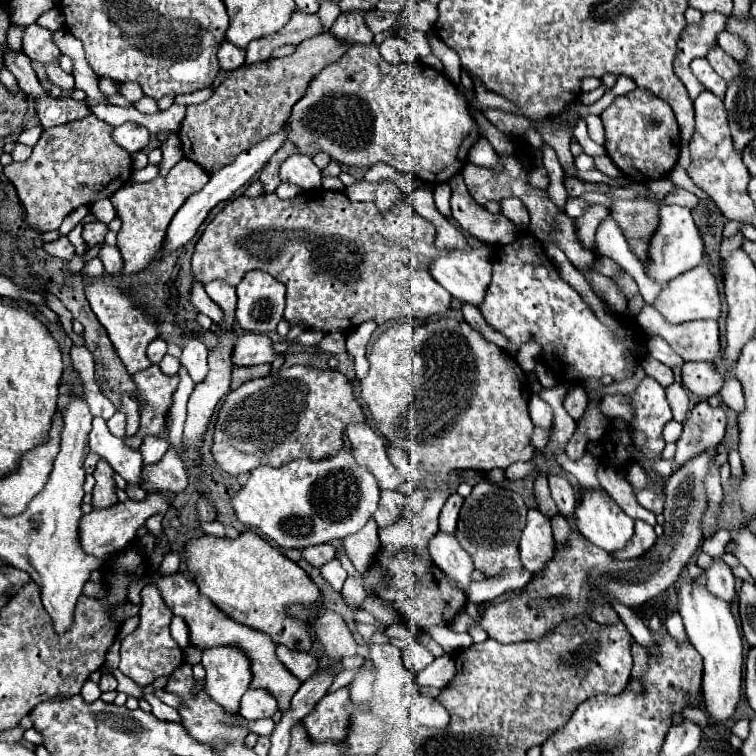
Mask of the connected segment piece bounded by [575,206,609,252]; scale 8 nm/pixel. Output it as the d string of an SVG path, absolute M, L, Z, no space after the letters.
M589 206L587 212L575 220L577 226L577 234L583 240L583 244L587 248L591 248L595 252L595 230L599 226L599 222L609 214L609 210L605 210L603 206Z

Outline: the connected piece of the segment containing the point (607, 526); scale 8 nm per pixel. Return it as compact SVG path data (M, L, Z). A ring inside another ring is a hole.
M581 488L581 500L575 508L575 526L589 542L607 552L623 548L633 536L633 518L601 490Z

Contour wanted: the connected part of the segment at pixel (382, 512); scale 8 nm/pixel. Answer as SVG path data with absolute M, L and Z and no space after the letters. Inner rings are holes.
M383 490L373 520L377 522L379 528L387 528L389 524L395 524L401 518L403 510L405 510L405 496L395 490Z

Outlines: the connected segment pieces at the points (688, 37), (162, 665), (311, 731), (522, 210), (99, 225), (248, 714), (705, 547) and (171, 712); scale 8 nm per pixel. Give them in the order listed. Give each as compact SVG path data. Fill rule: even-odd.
M707 12L707 14L703 14L699 24L689 24L681 32L673 68L675 68L675 74L679 76L679 80L685 84L691 100L695 100L699 96L699 92L705 88L693 76L689 64L697 56L707 56L707 52L717 46L717 34L725 30L725 24L727 24L727 18L723 14Z
M147 586L141 592L141 614L139 614L139 626L133 634L129 634L121 642L121 662L119 670L129 676L135 684L141 688L153 684L161 676L171 676L173 670L177 670L185 662L183 650L177 646L177 642L169 634L169 622L173 618L173 612L165 606L161 592L157 586Z
M349 688L323 696L317 708L303 720L305 732L313 742L339 742L349 730Z
M507 198L501 202L501 214L507 216L513 224L527 228L529 226L529 212L517 198Z
M93 222L93 224L85 224L81 236L83 236L85 244L87 244L89 248L93 248L95 244L101 244L101 242L103 242L107 230L109 230L109 228L107 228L103 222Z
M247 690L241 698L241 716L247 720L259 720L259 718L271 718L279 710L277 700L261 690Z
M718 530L711 538L703 541L701 544L701 549L711 557L719 557L725 553L725 548L730 542L730 539L730 530Z
M146 695L144 699L149 702L152 708L151 712L159 720L181 723L181 717L177 710L171 708L170 706L167 706L154 695Z

